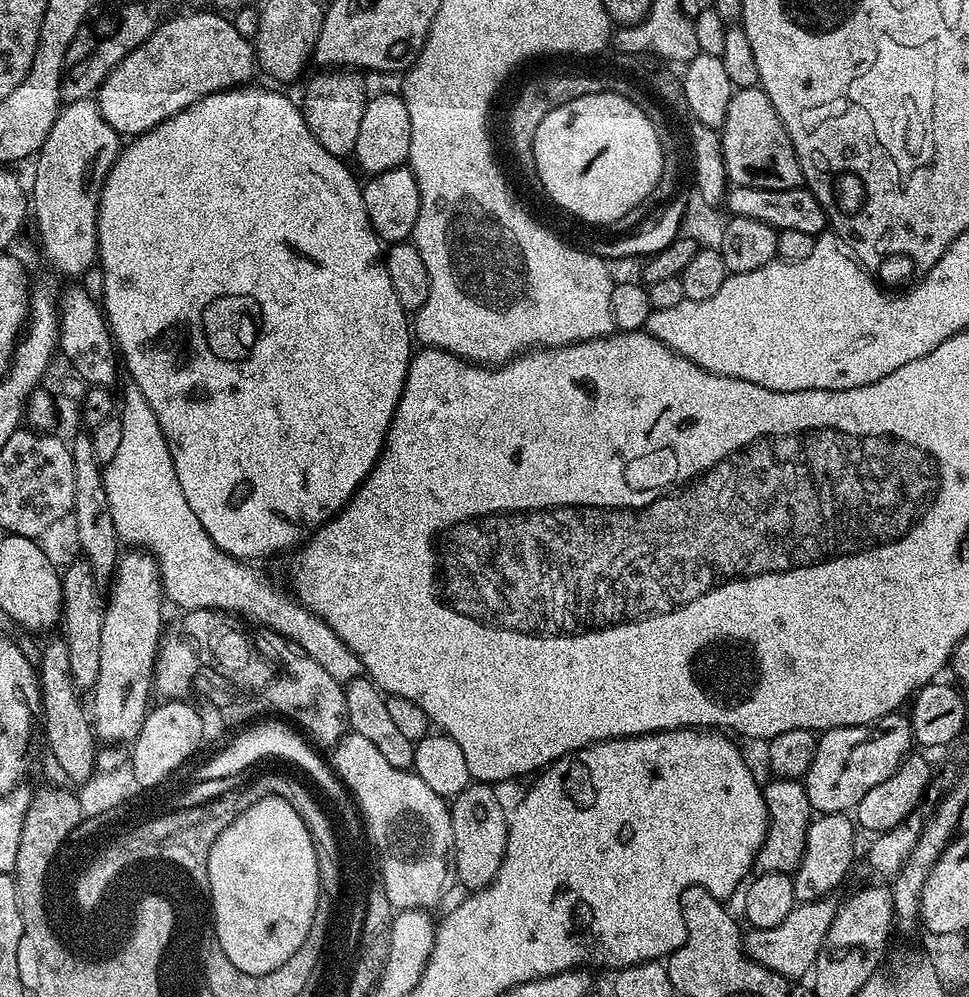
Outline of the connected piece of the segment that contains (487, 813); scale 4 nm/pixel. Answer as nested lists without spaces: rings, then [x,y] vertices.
[[[472,782],[454,797],[450,804],[452,814],[452,863],[454,876],[469,893],[485,888],[498,874],[506,854],[508,821],[506,808],[496,797],[497,789],[487,784]]]

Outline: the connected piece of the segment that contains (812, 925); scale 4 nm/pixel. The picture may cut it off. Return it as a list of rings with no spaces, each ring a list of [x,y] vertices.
[[[835,899],[813,900],[811,904],[797,903],[796,907],[786,914],[786,922],[769,928],[752,928],[743,937],[742,947],[750,959],[774,970],[778,974],[795,978],[804,976],[816,967],[816,959],[822,950],[822,942],[830,930],[838,911]]]

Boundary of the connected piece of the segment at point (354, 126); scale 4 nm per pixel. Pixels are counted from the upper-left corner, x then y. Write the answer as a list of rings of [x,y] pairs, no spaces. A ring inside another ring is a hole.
[[[320,70],[308,84],[302,99],[304,121],[316,141],[330,154],[348,158],[356,151],[362,110],[368,105],[369,93],[364,93],[365,77],[356,70]]]

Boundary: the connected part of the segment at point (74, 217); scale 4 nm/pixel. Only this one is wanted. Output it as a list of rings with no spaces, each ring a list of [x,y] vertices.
[[[89,98],[87,100],[79,100],[73,104],[64,104],[63,107],[61,107],[59,114],[56,116],[54,126],[46,138],[46,142],[41,146],[38,155],[35,157],[36,173],[32,176],[32,184],[30,180],[30,208],[34,213],[34,220],[36,216],[36,232],[40,235],[40,248],[44,251],[44,260],[60,276],[83,277],[84,273],[97,263],[98,253],[96,247],[98,246],[98,210],[100,209],[100,195],[104,189],[106,178],[110,174],[110,170],[114,166],[116,159],[120,156],[121,151],[122,137],[108,125],[106,118],[102,118],[100,107],[96,104],[95,99]]]

